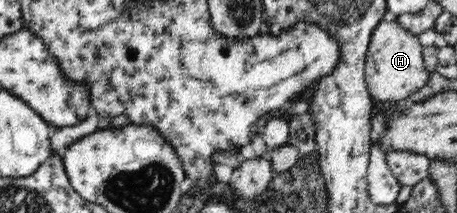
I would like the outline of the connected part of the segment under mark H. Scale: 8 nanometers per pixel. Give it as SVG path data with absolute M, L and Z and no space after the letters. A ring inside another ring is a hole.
M382 20L376 26L365 59L365 82L374 101L396 103L410 97L429 82L430 73L423 63L423 49L417 35L403 28L397 21Z

